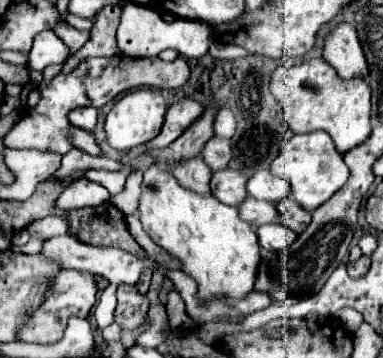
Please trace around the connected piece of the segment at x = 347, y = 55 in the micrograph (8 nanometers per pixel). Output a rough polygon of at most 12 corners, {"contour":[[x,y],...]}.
{"contour":[[341,22],[323,42],[323,60],[341,78],[367,76],[351,24]]}

